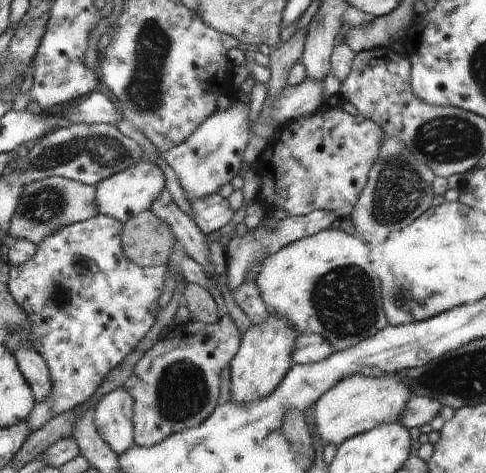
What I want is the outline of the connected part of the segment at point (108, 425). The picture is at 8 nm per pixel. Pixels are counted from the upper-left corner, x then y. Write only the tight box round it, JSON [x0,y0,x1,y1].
[95,387,135,456]

